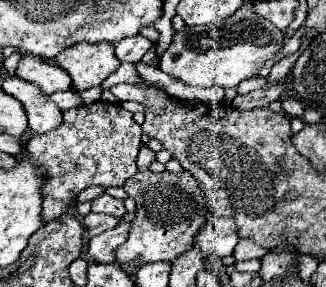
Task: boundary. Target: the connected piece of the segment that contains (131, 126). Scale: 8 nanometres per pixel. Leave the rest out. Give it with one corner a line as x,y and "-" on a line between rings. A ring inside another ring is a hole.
95,102
95,104
83,104
79,108
71,108
71,110
63,110
63,116
65,116
65,122
39,136
39,134
33,134
29,144
27,144
27,150
35,162
35,166
47,170
47,180
45,180
45,186
43,186
43,220
49,222
57,216
61,216
63,212
69,210
73,198
89,188
89,186
123,186
135,172
137,172
137,152
139,152
139,146
141,146
141,126
133,120
133,114
127,112
125,108
121,108
119,104
107,104
107,102

